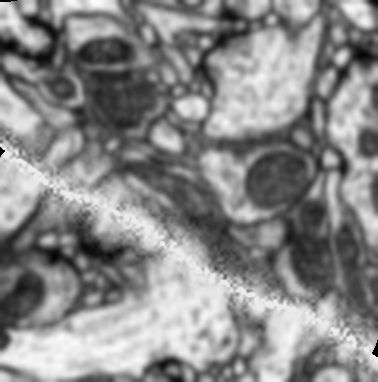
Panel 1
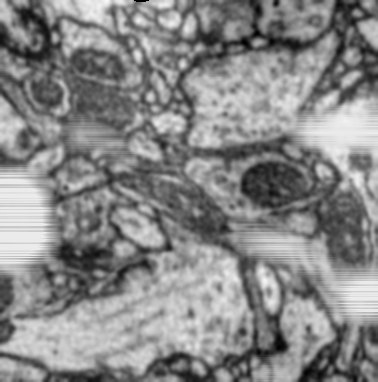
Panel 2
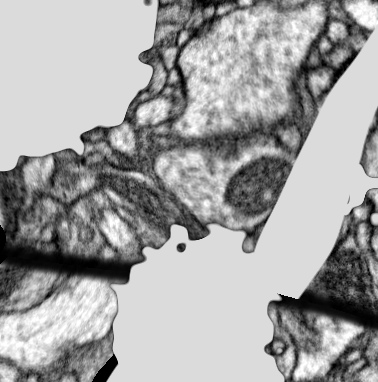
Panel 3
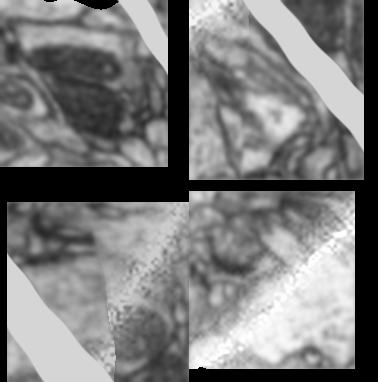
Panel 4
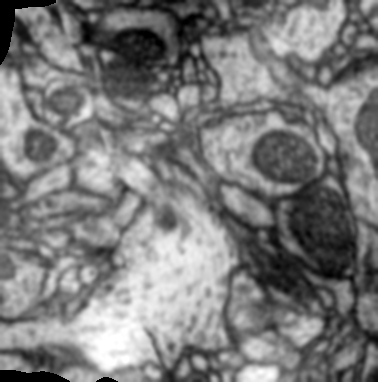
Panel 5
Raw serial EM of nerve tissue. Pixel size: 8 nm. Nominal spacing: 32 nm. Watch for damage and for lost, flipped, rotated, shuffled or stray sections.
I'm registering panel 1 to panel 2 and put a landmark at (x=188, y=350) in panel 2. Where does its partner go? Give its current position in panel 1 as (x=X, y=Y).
(x=179, y=355)

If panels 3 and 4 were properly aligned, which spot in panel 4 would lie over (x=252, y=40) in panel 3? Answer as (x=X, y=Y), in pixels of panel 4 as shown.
(x=128, y=245)

